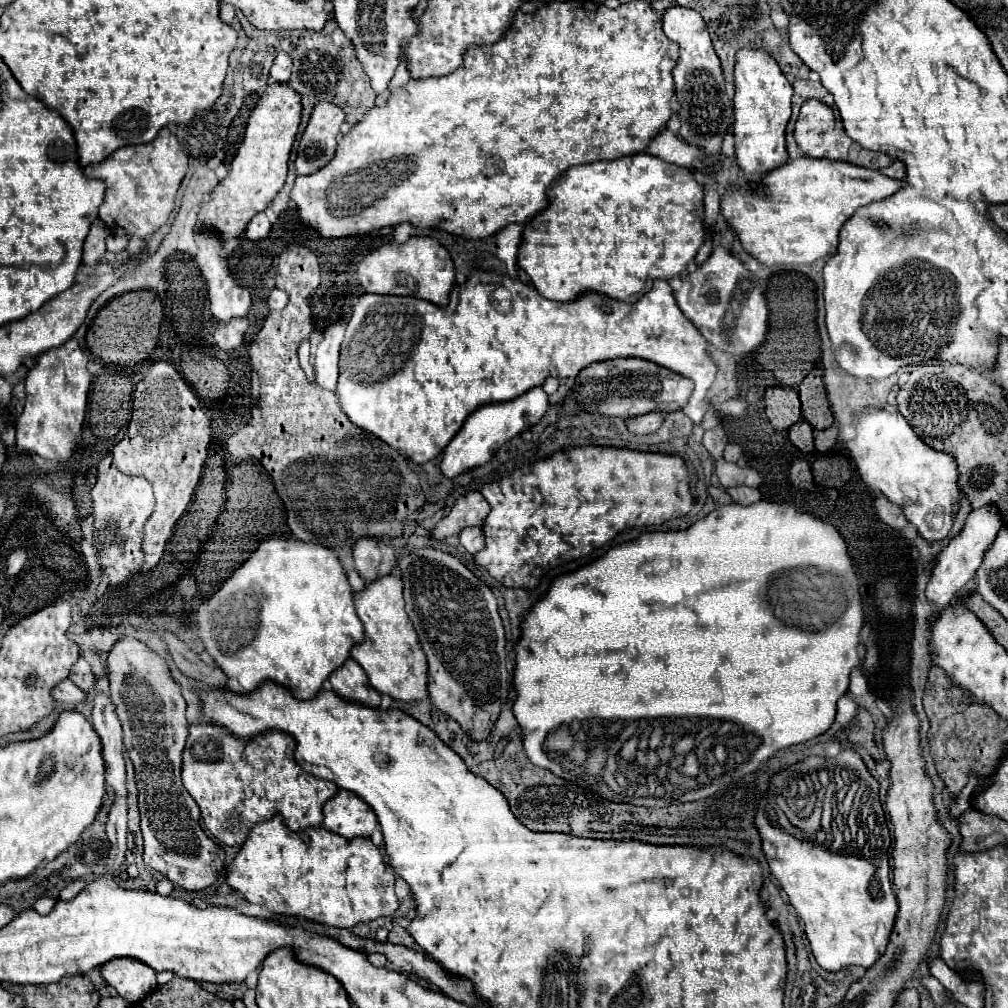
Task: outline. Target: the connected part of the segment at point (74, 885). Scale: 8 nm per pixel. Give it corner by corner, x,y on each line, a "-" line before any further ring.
83,880
71,881
68,885
62,889
59,893
59,899
70,900
74,898
85,887

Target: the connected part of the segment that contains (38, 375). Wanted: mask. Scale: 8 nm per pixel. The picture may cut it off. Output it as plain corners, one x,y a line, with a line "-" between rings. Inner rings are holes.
68,339
64,345
54,347
36,359
24,383
26,405
24,405
24,413
16,421
16,451
34,451
40,457
58,459
58,461
68,461
72,457
78,443
78,435
82,433
84,417
86,417
86,399
90,389
90,373
86,365
88,365
88,359
76,339

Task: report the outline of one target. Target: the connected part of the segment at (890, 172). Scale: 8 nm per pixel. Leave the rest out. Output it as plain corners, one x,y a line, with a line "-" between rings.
894,161
890,167
882,169
880,173
886,175
886,177
890,177
890,179
898,179
898,181
902,181
902,179
904,179
904,165
902,165
902,161

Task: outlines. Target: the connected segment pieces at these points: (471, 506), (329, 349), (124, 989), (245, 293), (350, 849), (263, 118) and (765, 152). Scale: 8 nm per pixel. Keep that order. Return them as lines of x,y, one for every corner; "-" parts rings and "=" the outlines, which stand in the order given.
472,491
464,497
460,497
456,501
456,505
452,507
452,511
436,523
434,531
432,531
432,539
446,539
450,535
460,533
464,527
470,525
482,525
486,515
488,515
490,507
488,501
484,499
484,495
480,491
=
334,323
324,331
324,339
316,349
314,357
314,383
322,389
334,391
338,381
338,355
344,337
344,323
=
110,961
100,967
100,975
108,981
108,985
112,985
118,991
118,995
128,999
130,1003
142,1001
158,987
154,969
142,965
140,961
=
202,269
208,283
210,313
216,321
228,323
234,317
246,317
252,301
250,291
242,289
228,269
=
340,789
336,797
332,797
324,805
324,827
290,831
284,825
282,817
274,817
270,821
254,825
238,855
228,865
228,885
234,891
238,891
248,903
262,905
270,909
274,915
302,917
328,927
352,929
358,923
374,921
378,917
394,913
398,907
398,899
394,893
396,873
394,869
390,869
390,865
384,865
384,857
378,851
378,847
374,847
370,839
364,839
370,837
376,829
376,817
370,805
366,805
358,795
=
268,85
266,93
260,97
246,123
244,141
230,165
226,179
222,179
212,189
210,199
200,207
196,231
216,233
222,241
238,239
244,235
250,219
270,205
286,181
288,157
298,133
300,111
302,105
298,93
294,93
288,85
=
740,49
736,53
734,81
736,95
732,135
736,141
736,161
744,173
744,181
754,187
762,173
768,173
770,169
776,169
788,161
784,131
790,119
794,91
774,57
762,49

